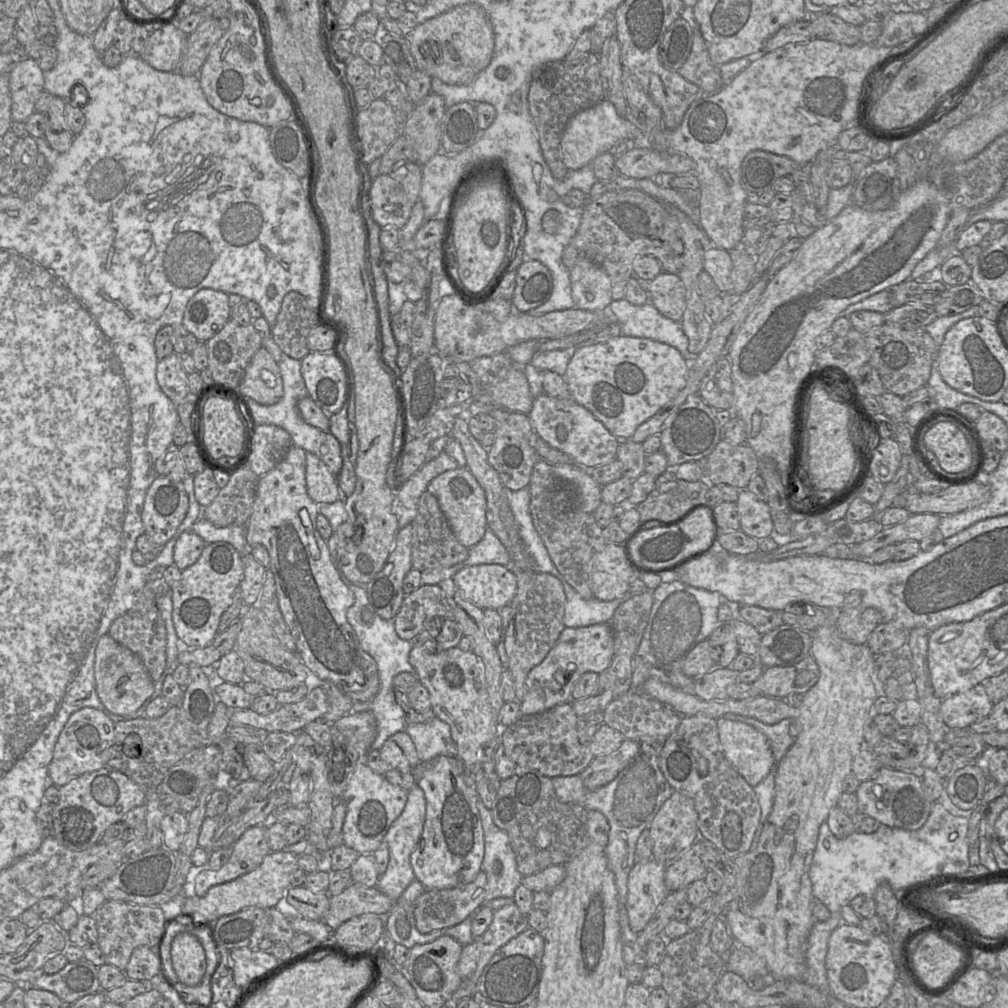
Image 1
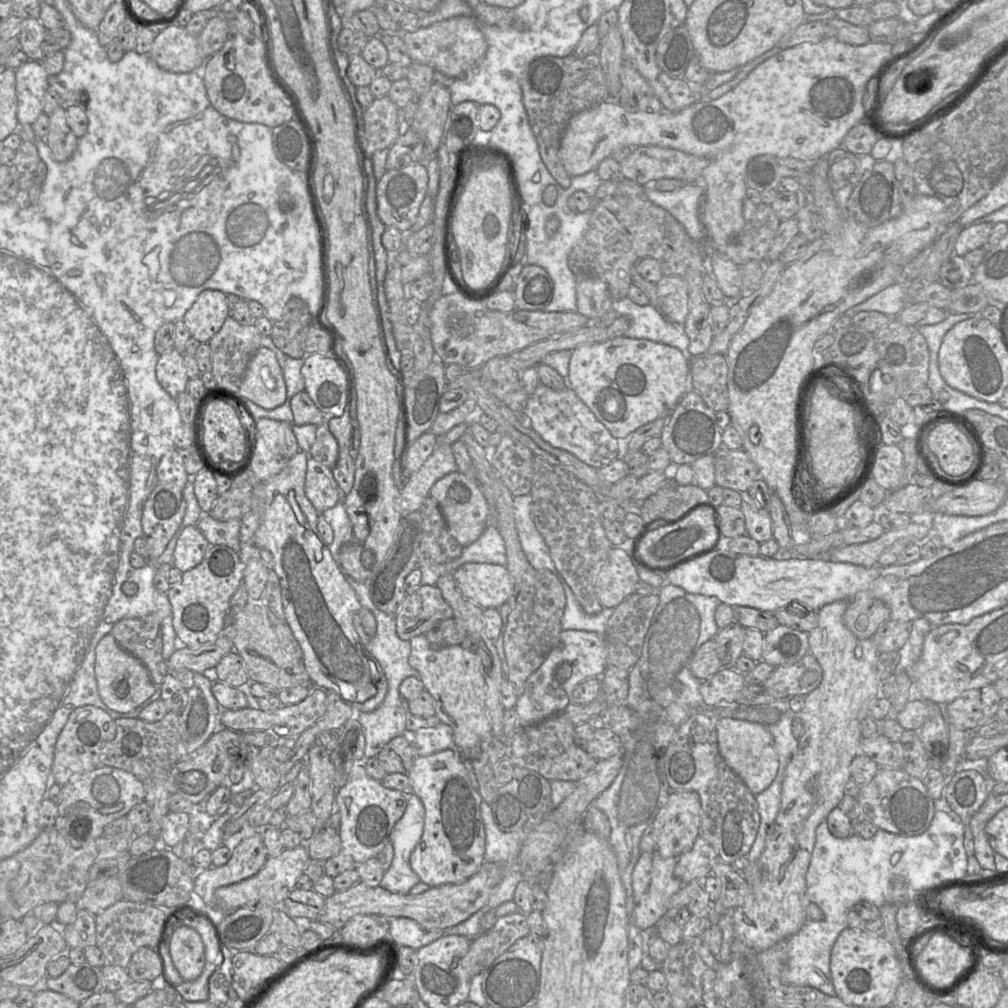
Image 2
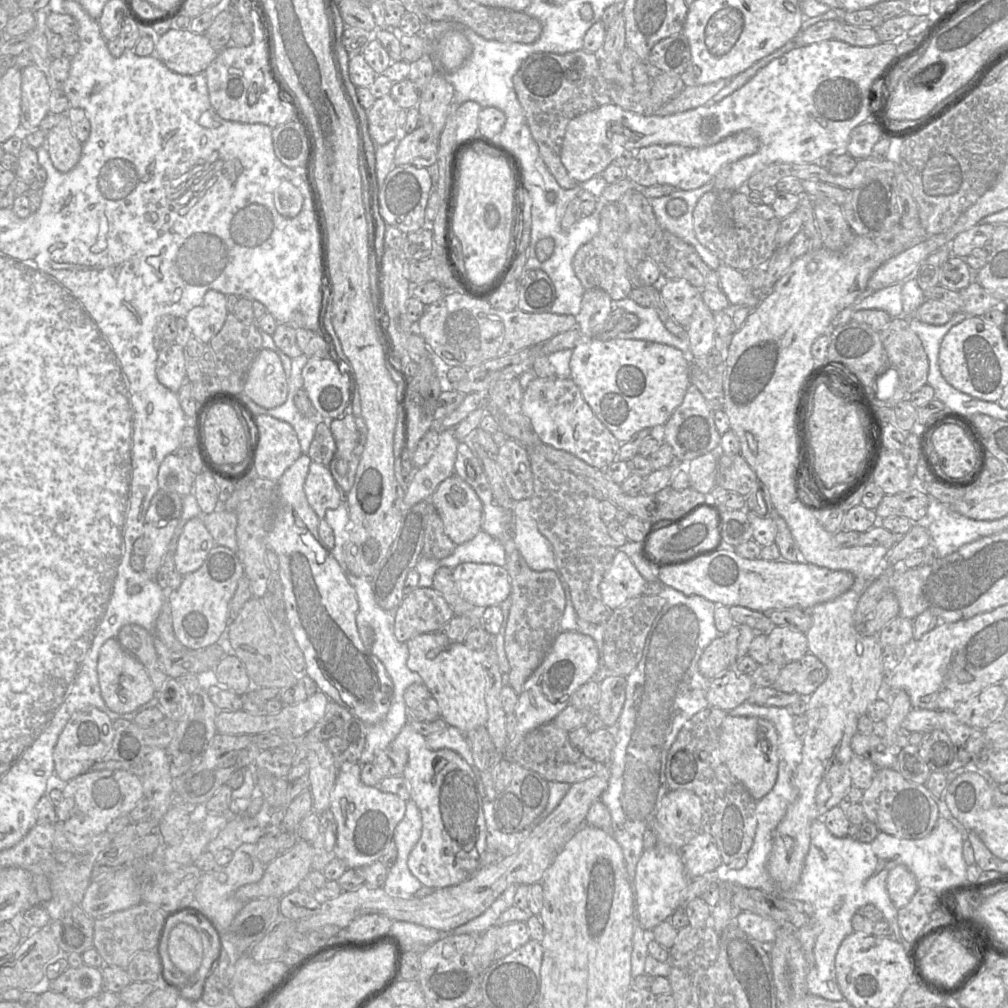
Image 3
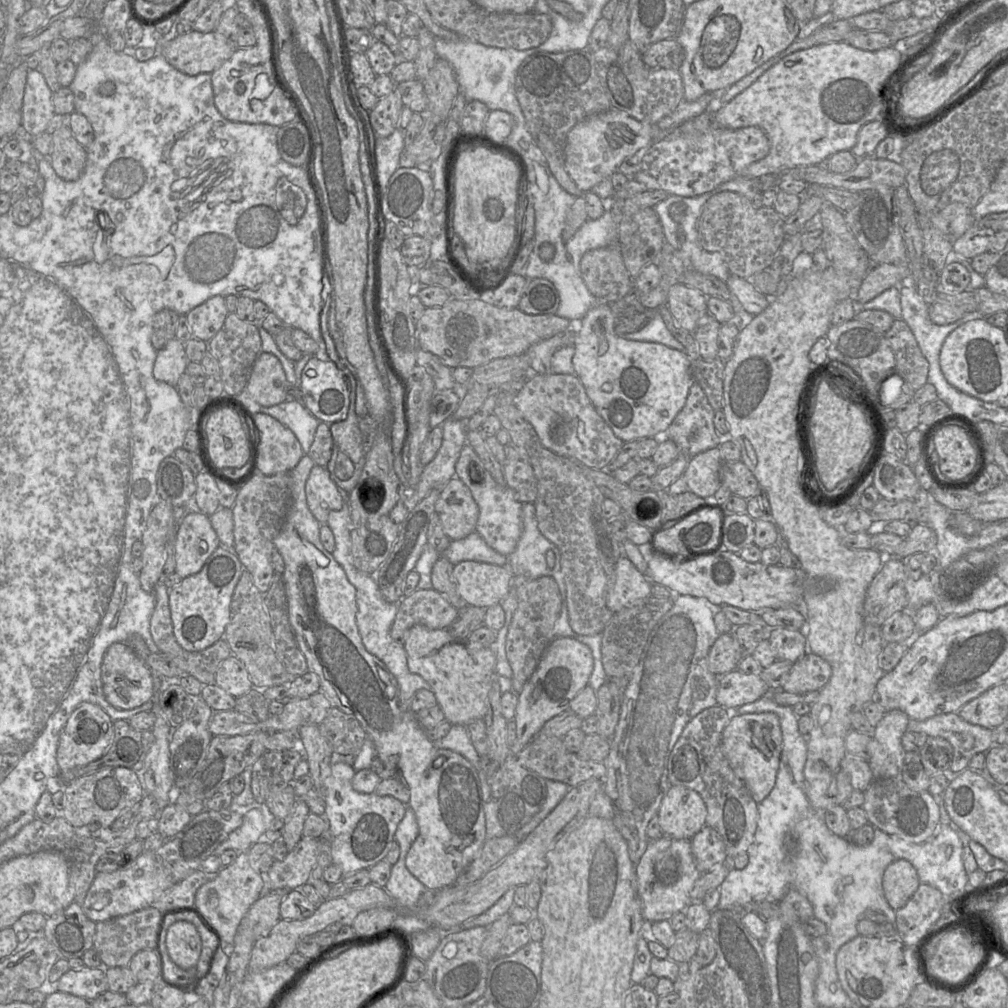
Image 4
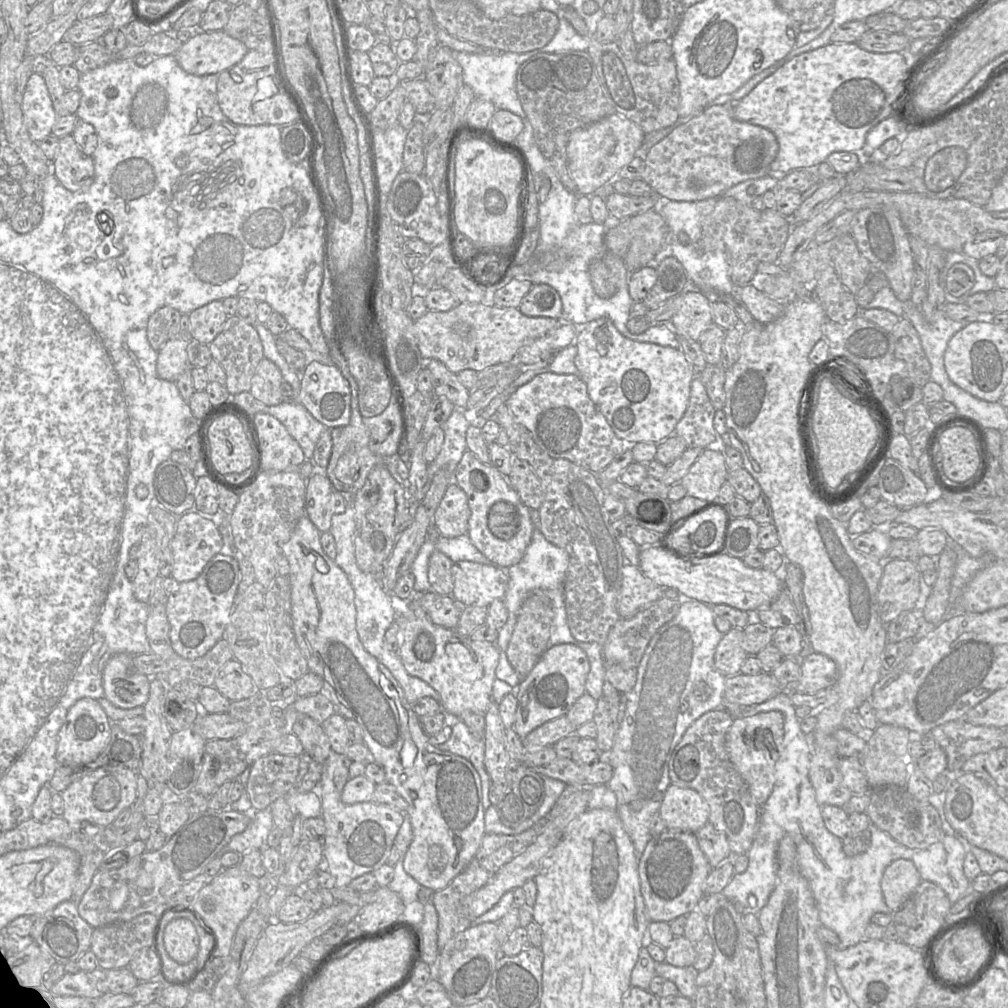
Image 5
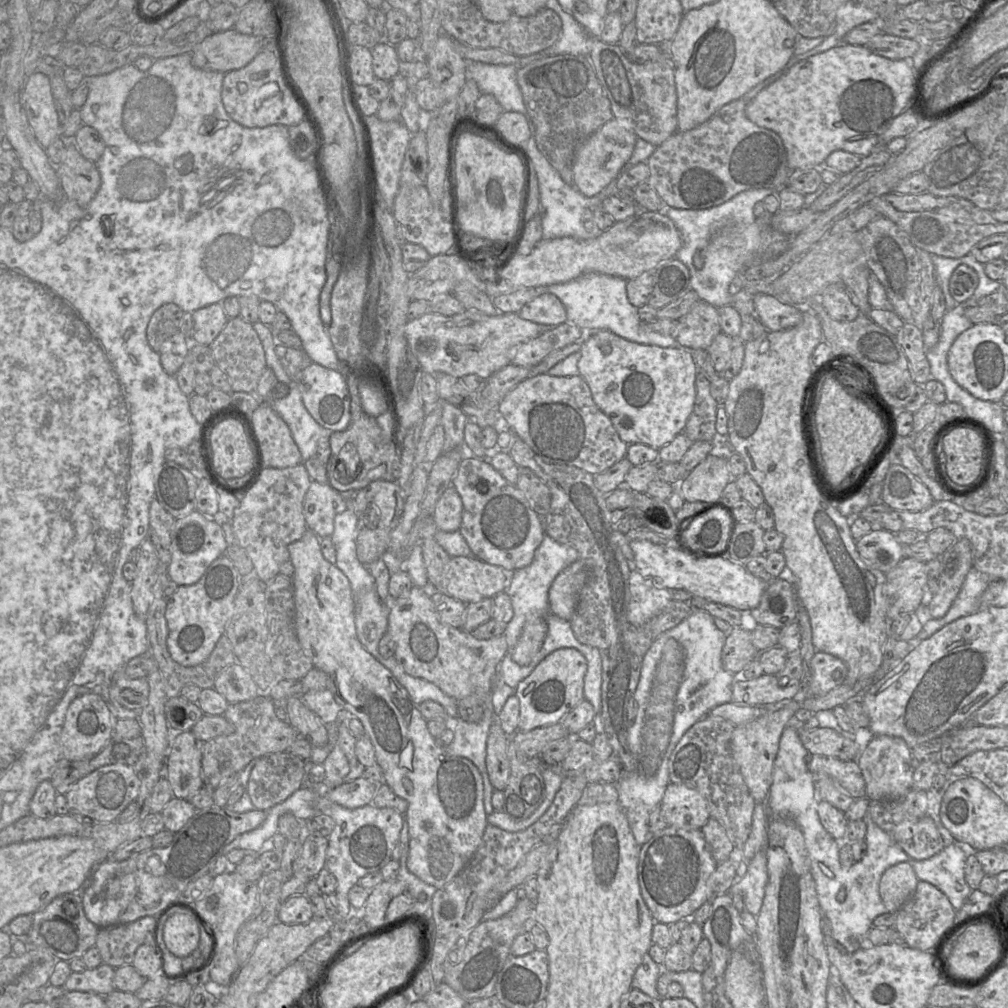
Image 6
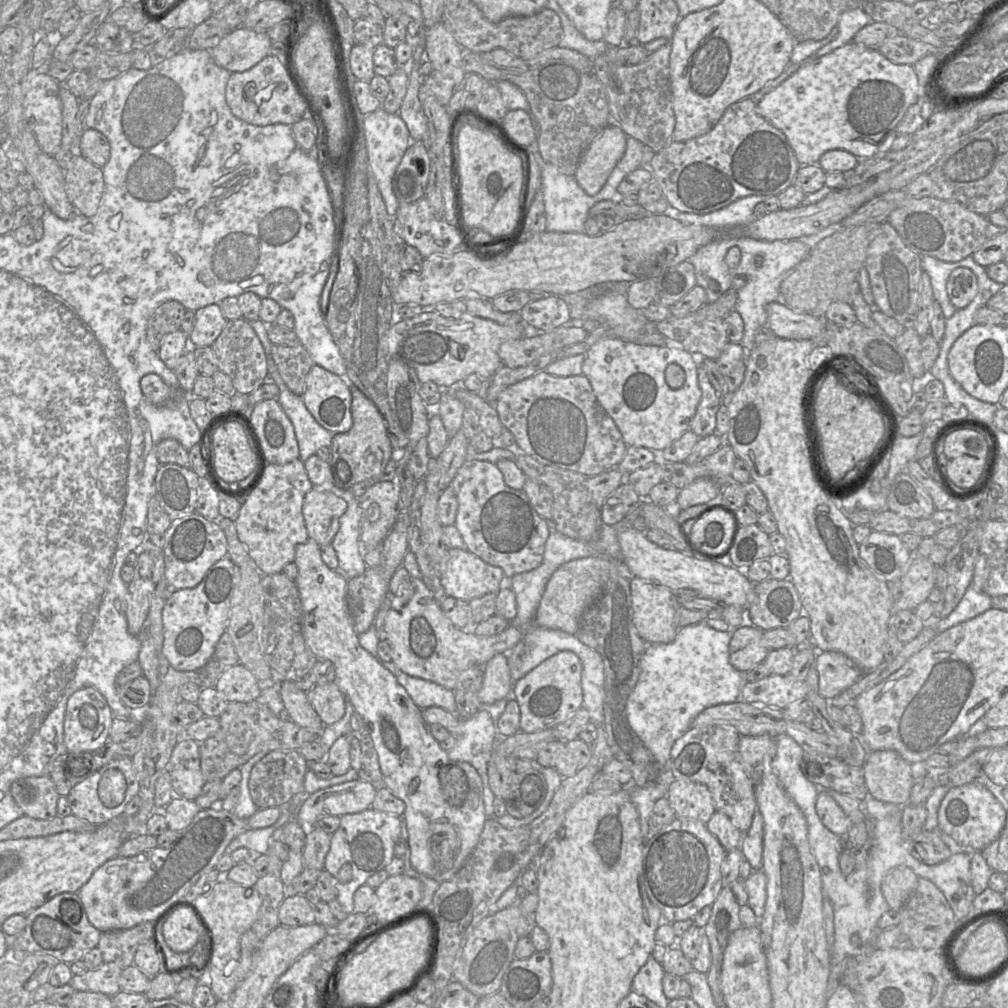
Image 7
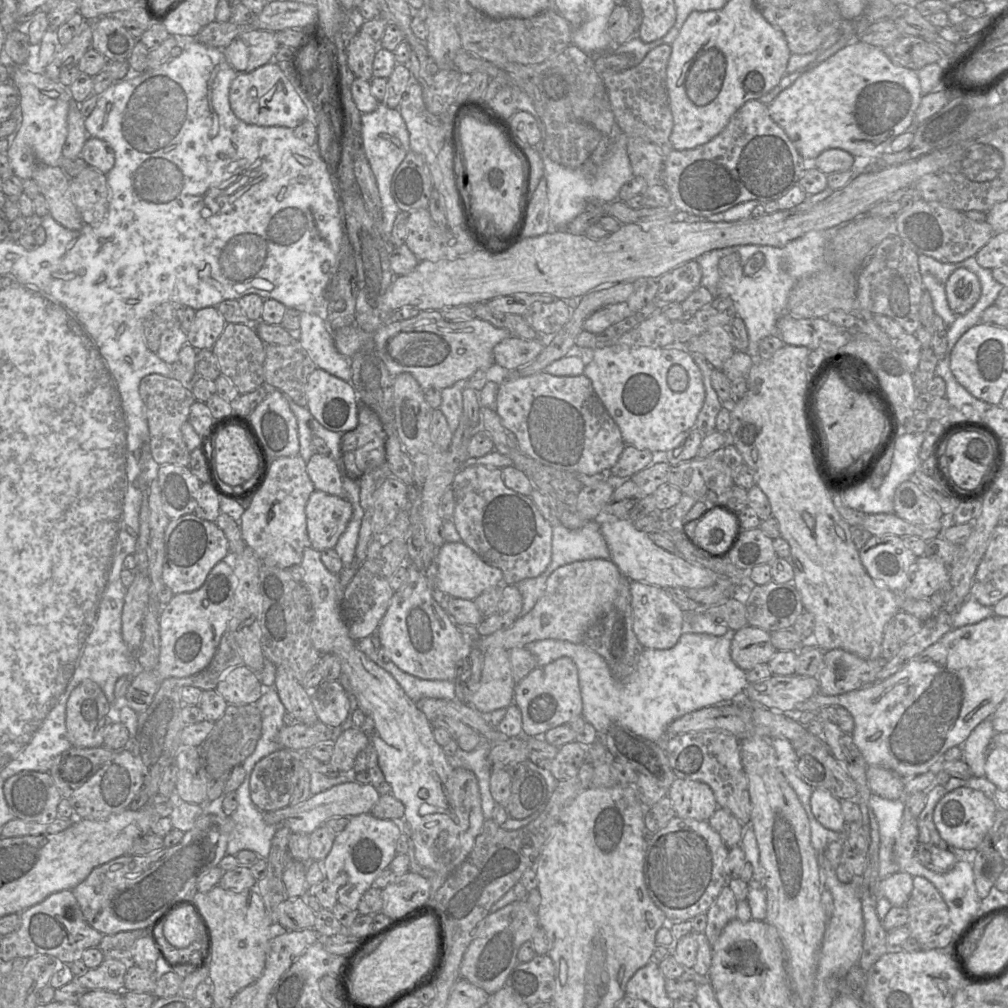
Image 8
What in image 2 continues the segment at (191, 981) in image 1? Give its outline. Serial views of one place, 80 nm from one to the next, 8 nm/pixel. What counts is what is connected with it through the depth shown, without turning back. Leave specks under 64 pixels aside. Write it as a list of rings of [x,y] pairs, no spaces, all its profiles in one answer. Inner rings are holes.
[[[178,927],[171,936],[169,951],[183,981],[193,981],[201,975],[205,966],[205,947],[195,929]]]

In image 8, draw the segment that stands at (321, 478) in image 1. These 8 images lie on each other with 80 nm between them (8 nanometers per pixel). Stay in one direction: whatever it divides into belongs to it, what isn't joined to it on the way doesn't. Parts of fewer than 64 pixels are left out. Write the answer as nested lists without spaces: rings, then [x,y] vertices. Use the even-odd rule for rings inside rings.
[[[314,490],[305,507],[306,528],[311,547],[322,552],[334,549],[353,514],[344,497]]]

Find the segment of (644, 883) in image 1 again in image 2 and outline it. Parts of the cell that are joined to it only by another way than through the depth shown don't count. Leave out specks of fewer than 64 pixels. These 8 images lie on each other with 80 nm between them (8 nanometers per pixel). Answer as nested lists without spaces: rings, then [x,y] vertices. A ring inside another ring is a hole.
[[[657,851],[641,853],[632,873],[634,894],[634,923],[641,930],[655,927],[665,915],[671,897],[682,887],[683,883],[675,877],[674,868],[677,858],[662,857]]]

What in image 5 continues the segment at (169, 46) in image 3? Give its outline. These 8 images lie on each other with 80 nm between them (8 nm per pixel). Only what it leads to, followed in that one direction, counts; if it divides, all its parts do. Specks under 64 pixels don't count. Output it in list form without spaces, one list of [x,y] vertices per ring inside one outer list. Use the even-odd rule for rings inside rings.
[[[198,29],[197,34],[183,43],[174,56],[184,71],[202,76],[218,75],[239,63],[247,52],[241,40],[223,30],[205,32]]]

